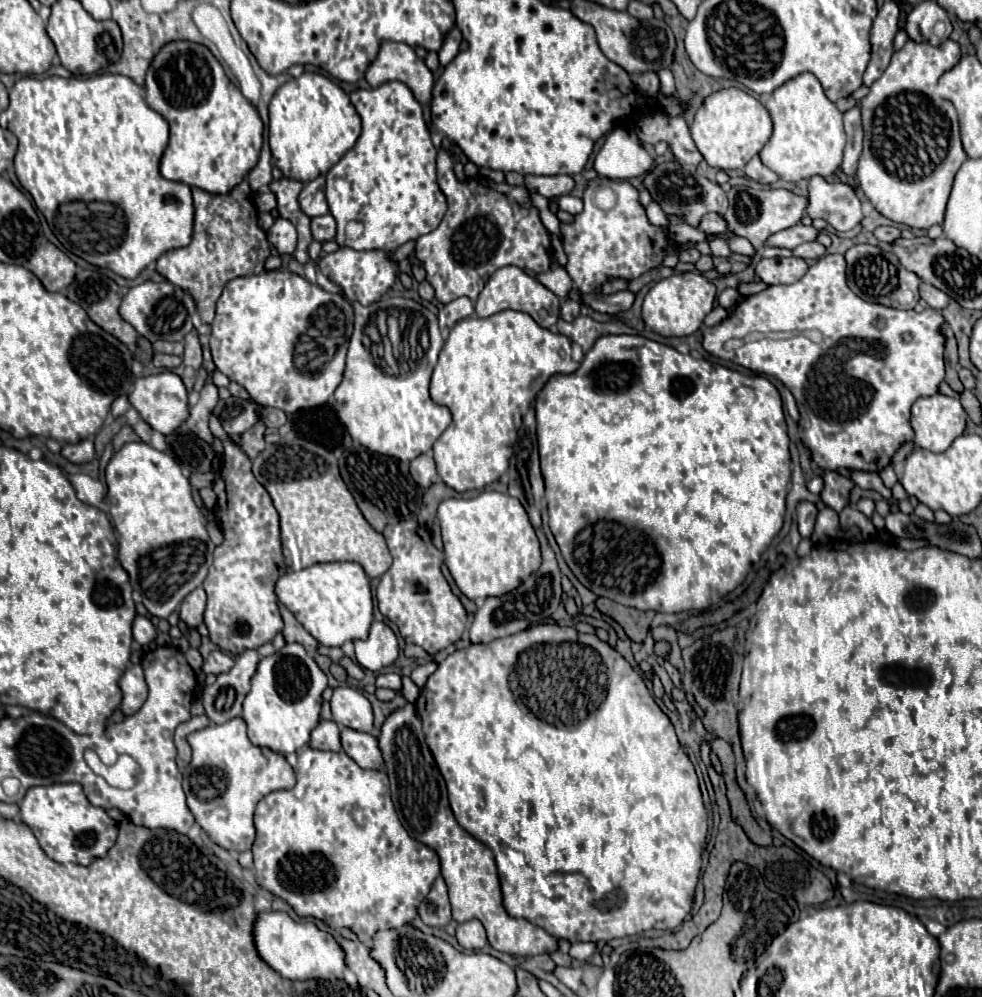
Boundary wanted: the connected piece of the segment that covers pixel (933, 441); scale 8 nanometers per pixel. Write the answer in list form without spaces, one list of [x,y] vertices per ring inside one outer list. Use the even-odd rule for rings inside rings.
[[[938,392],[914,402],[910,424],[916,446],[930,452],[944,452],[964,432],[966,410],[958,398]]]

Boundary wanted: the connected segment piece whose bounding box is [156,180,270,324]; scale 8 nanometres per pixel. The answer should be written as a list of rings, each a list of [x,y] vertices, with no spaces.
[[[248,180],[240,182],[228,194],[210,194],[206,190],[200,190],[200,188],[192,188],[192,194],[194,194],[194,208],[196,208],[194,238],[188,246],[168,250],[166,254],[162,254],[156,262],[156,270],[166,280],[170,280],[172,284],[190,292],[194,302],[196,302],[196,310],[198,310],[202,322],[210,324],[214,318],[216,300],[220,298],[226,282],[230,282],[232,278],[238,278],[238,276],[250,276],[250,274],[262,274],[264,272],[264,262],[270,256],[270,242],[266,240],[266,232],[258,226],[258,210],[254,206]]]

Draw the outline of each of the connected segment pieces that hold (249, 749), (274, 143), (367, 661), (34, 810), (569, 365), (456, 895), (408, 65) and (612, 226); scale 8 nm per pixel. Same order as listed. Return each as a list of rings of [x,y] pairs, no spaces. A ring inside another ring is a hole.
[[[232,718],[224,724],[210,724],[188,736],[194,750],[188,770],[184,770],[184,792],[190,812],[210,840],[230,852],[250,850],[256,838],[254,810],[260,798],[274,790],[294,786],[294,770],[286,758],[274,750],[256,746],[246,734],[246,722]]]
[[[304,72],[280,86],[270,102],[268,140],[274,164],[286,178],[310,182],[326,174],[358,140],[360,116],[340,86],[316,72]]]
[[[372,622],[370,636],[366,640],[356,640],[354,646],[358,664],[366,670],[380,672],[398,658],[398,640],[384,622]]]
[[[74,782],[30,788],[20,802],[20,812],[22,822],[32,828],[42,850],[48,856],[56,854],[56,862],[60,864],[76,862],[88,866],[94,858],[104,856],[118,836],[116,822],[102,808],[92,806],[84,796],[82,786]]]
[[[502,310],[488,318],[470,316],[460,320],[440,352],[438,364],[432,374],[430,396],[436,404],[448,406],[452,412],[452,424],[434,442],[434,460],[438,476],[456,492],[482,490],[484,486],[496,482],[506,470],[512,456],[512,446],[516,442],[522,418],[530,408],[530,402],[554,374],[570,374],[580,364],[572,360],[570,340],[562,334],[552,334],[550,330],[538,326],[528,314]]]
[[[406,704],[404,708],[388,716],[388,720],[380,730],[378,742],[384,754],[386,774],[390,778],[392,800],[402,826],[408,830],[412,838],[432,848],[440,858],[442,878],[446,880],[452,902],[452,918],[456,922],[478,918],[486,928],[490,946],[500,952],[508,952],[512,956],[538,956],[556,952],[558,940],[552,934],[530,924],[528,920],[518,920],[506,914],[494,856],[488,846],[470,836],[456,822],[448,804],[444,778],[438,772],[436,762],[424,742],[422,724],[420,718],[416,716],[414,704]]]
[[[382,42],[378,58],[370,64],[366,72],[370,86],[380,86],[384,82],[404,82],[416,96],[420,104],[432,102],[434,76],[424,60],[420,60],[412,46],[402,42]]]
[[[594,178],[588,182],[584,190],[584,210],[574,216],[570,224],[560,222],[562,244],[566,252],[566,270],[574,280],[580,292],[594,292],[610,278],[634,280],[644,272],[662,264],[664,256],[670,252],[682,252],[694,248],[696,242],[684,242],[682,246],[670,240],[670,232],[666,226],[650,224],[646,216],[646,208],[638,200],[638,190],[626,180],[610,180],[610,178]],[[608,191],[618,196],[616,206],[608,208]]]

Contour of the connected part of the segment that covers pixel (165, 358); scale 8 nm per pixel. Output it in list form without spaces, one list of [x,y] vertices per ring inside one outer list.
[[[154,354],[152,358],[152,364],[158,366],[158,368],[166,368],[166,370],[174,370],[178,364],[182,362],[180,356],[170,356],[170,354]]]

